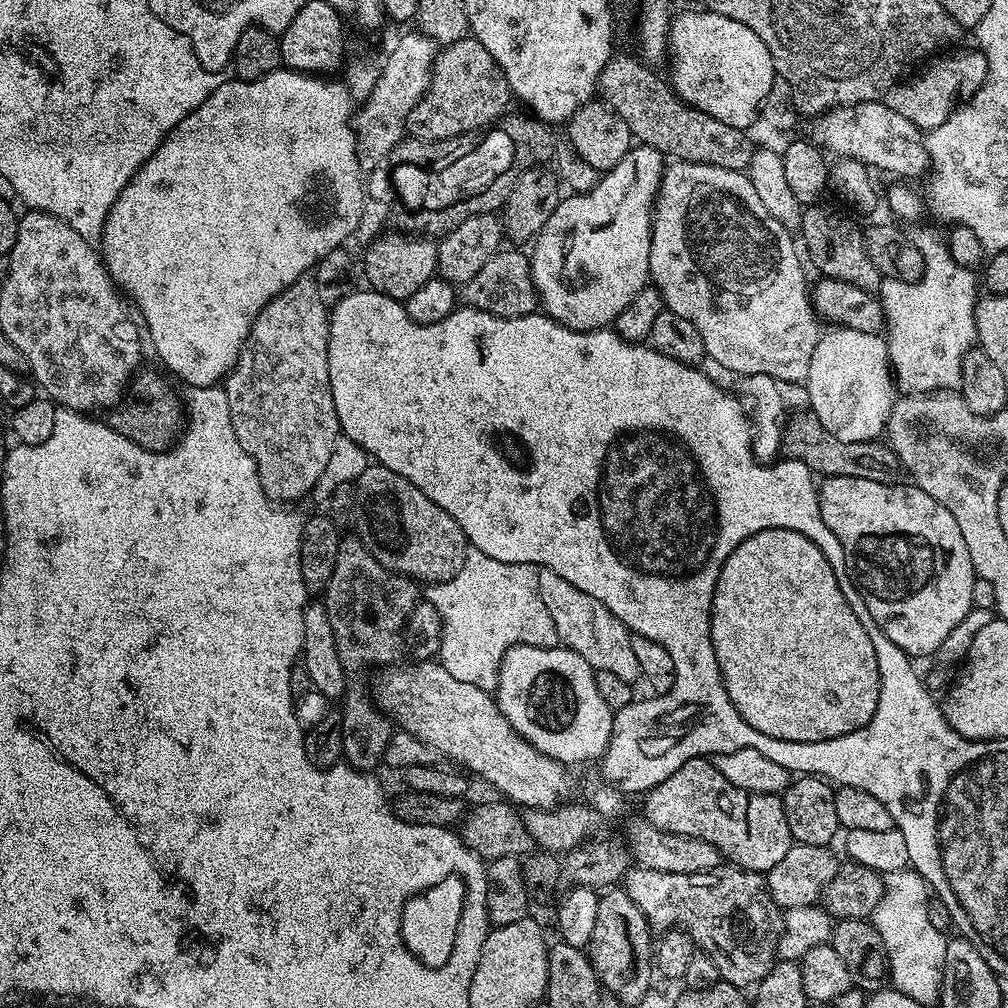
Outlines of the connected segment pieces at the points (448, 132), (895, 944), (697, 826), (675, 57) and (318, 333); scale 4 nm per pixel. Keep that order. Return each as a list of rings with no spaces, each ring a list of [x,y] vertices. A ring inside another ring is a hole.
[[[469,34],[437,51],[428,89],[418,106],[410,110],[406,132],[419,140],[445,140],[465,136],[468,132],[479,132],[495,125],[509,111],[508,100],[508,83],[494,58],[490,58],[490,50]]]
[[[922,881],[920,888],[892,888],[892,916],[888,924],[875,924],[888,951],[888,976],[893,989],[906,998],[914,998],[921,1006],[935,1005],[944,983],[944,961],[948,958],[949,937],[934,929],[927,918],[930,885]]]
[[[699,756],[690,758],[690,762],[682,762],[666,782],[658,782],[649,792],[643,793],[644,812],[643,819],[649,820],[658,830],[666,830],[670,834],[682,834],[690,838],[702,838],[702,842],[710,842],[725,861],[731,862],[735,867],[745,868],[747,872],[767,874],[782,858],[786,858],[786,850],[793,846],[790,826],[786,826],[786,810],[780,796],[767,796],[766,794],[750,794],[734,782],[726,782],[722,774],[712,765],[711,759]]]
[[[717,12],[675,13],[668,25],[668,56],[670,64],[672,60],[670,83],[676,95],[685,104],[735,128],[751,129],[770,86],[778,79],[766,42],[750,26]]]
[[[311,275],[299,276],[294,283],[282,294],[278,294],[267,306],[254,318],[250,326],[250,334],[238,354],[238,360],[231,372],[223,381],[222,387],[226,398],[230,402],[230,422],[234,426],[234,434],[238,434],[238,442],[242,442],[242,450],[250,454],[256,463],[256,473],[262,482],[262,490],[274,501],[292,502],[288,500],[300,500],[311,493],[316,483],[323,481],[326,476],[326,462],[330,459],[330,452],[334,449],[335,440],[340,438],[340,423],[338,414],[334,410],[334,394],[330,394],[330,358],[328,357],[328,317],[330,315],[329,305],[318,298],[318,286]]]

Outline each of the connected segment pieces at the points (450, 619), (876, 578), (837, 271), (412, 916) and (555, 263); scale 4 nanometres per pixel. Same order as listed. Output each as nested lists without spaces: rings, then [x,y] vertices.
[[[472,550],[469,551],[466,562],[462,562],[462,570],[458,570],[458,574],[454,574],[454,578],[450,578],[441,584],[429,584],[423,589],[423,599],[430,602],[430,606],[434,606],[434,610],[438,610],[438,618],[444,620],[442,626],[442,646],[440,647],[440,655],[438,662],[446,669],[454,678],[458,678],[462,682],[470,682],[470,686],[478,686],[482,690],[492,692],[498,682],[498,674],[500,673],[500,663],[506,654],[506,650],[510,650],[516,644],[533,644],[539,648],[555,648],[560,644],[558,638],[558,630],[554,630],[554,618],[550,618],[550,610],[546,610],[546,605],[542,602],[542,594],[538,594],[538,571],[530,564],[511,564],[510,562],[498,562],[498,558],[490,558],[486,554]]]
[[[829,476],[819,485],[818,495],[822,522],[842,542],[848,573],[862,594],[862,602],[866,602],[866,610],[870,610],[870,618],[903,655],[935,657],[950,630],[972,609],[972,591],[978,578],[954,514],[911,482],[887,484],[870,482],[870,478]]]
[[[817,202],[811,206],[805,207],[803,211],[800,213],[800,227],[798,229],[799,235],[804,235],[804,248],[803,251],[806,253],[808,251],[808,256],[810,259],[812,259],[812,264],[814,267],[817,268],[818,271],[820,271],[819,275],[821,277],[830,279],[830,280],[841,280],[842,282],[850,282],[850,286],[858,286],[861,290],[866,290],[867,292],[875,292],[879,293],[880,290],[880,281],[882,279],[880,275],[880,271],[878,270],[878,266],[874,266],[874,262],[870,262],[870,254],[866,250],[866,242],[864,241],[864,232],[862,231],[862,228],[859,228],[858,225],[855,224],[854,221],[851,220],[848,216],[843,216],[840,212],[835,212],[832,208],[823,208],[823,203]]]
[[[447,876],[437,880],[434,886],[430,886],[425,892],[419,892],[416,896],[410,896],[404,904],[404,913],[400,923],[400,933],[404,935],[404,945],[408,952],[414,954],[427,968],[440,968],[450,958],[454,950],[454,938],[458,934],[458,922],[462,918],[464,909],[464,881],[459,876]]]
[[[637,143],[624,155],[622,162],[603,173],[588,192],[568,194],[561,199],[530,248],[532,277],[536,293],[540,295],[539,307],[550,319],[579,332],[608,328],[615,325],[618,314],[634,302],[634,294],[649,287],[652,209],[656,207],[665,167],[666,157],[662,153],[648,144]]]

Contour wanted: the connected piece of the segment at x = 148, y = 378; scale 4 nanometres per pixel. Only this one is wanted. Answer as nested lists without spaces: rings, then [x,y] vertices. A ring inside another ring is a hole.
[[[147,366],[141,367],[132,377],[126,395],[115,408],[106,412],[106,423],[110,430],[130,438],[138,446],[151,452],[167,452],[180,439],[186,423],[186,409],[181,397],[155,372]]]

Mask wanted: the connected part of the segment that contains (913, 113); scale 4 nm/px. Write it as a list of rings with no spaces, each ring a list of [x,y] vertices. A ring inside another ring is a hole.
[[[960,47],[933,55],[920,66],[922,68],[918,72],[913,71],[891,87],[884,96],[884,104],[888,105],[890,110],[897,111],[902,118],[909,119],[923,132],[932,131],[940,126],[960,99],[967,99],[980,88],[988,73],[984,52],[978,48],[972,50]]]

